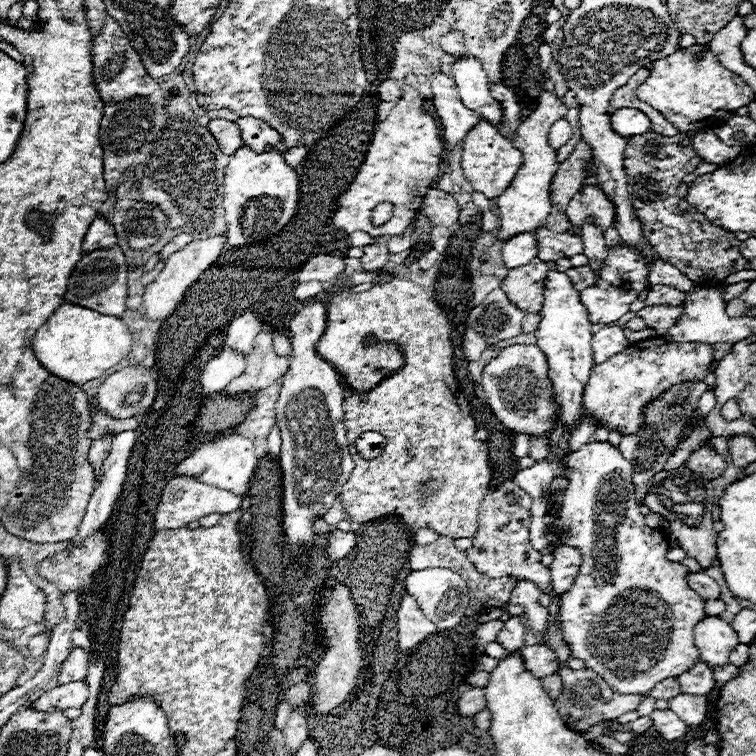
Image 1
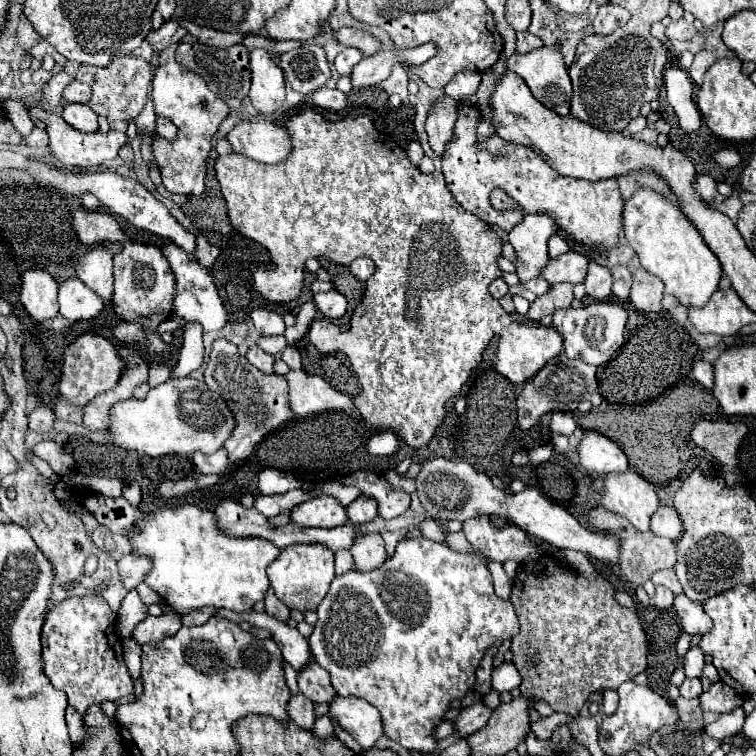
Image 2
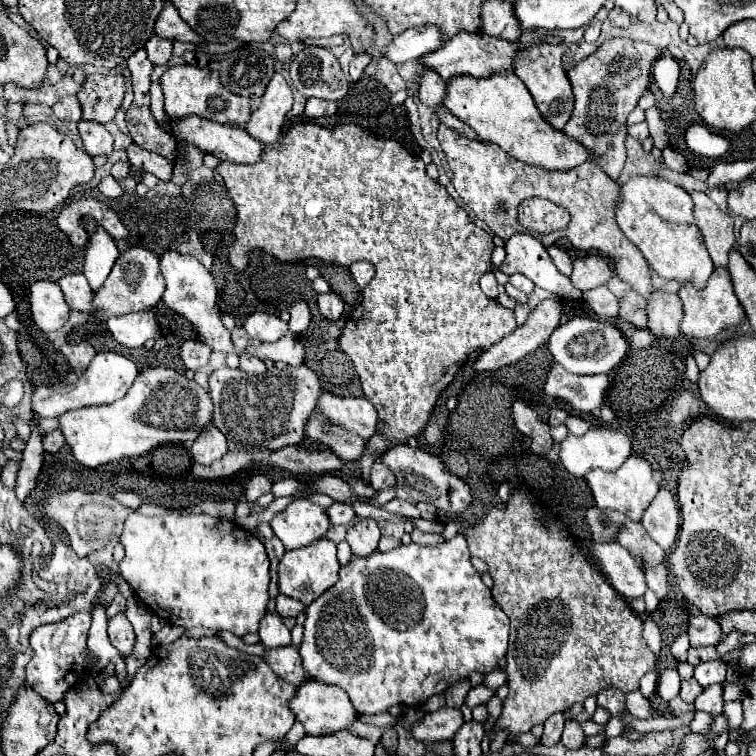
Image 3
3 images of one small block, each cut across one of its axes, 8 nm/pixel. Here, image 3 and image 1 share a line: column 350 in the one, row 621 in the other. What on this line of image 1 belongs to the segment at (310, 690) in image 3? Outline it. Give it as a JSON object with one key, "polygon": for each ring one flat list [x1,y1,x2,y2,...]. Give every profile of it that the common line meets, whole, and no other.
{"polygon":[[708,616,706,622,696,624,694,640,696,648,700,650,700,658,708,666,730,664,730,654,734,646,740,644,734,628,722,618,712,618,712,616]]}

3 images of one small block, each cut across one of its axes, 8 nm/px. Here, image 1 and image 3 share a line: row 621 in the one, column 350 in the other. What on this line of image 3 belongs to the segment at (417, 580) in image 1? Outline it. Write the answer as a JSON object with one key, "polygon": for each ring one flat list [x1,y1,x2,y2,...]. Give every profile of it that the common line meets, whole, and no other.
{"polygon":[[318,410,308,418,304,438,328,446,340,460,360,460,368,452,368,440,344,426,332,424]]}

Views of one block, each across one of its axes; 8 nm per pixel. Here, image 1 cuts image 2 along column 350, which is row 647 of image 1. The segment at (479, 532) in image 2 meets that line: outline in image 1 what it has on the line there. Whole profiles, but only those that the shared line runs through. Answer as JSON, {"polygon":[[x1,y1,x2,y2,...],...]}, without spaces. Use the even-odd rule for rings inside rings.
{"polygon":[[592,442,564,460,536,462,532,468,520,470,514,476,514,482,532,498,532,546,542,550,554,538,552,528,560,526,568,532,560,542,574,546,582,554,580,572,572,582,572,588,560,594,558,608,560,630,564,640,570,644,572,658,584,660,586,668,600,674,618,694,648,694,658,682,676,678,690,670,700,660,700,652,694,646,694,626,706,618,706,600,686,584,686,568,680,562,670,562,666,558,666,534,660,534,658,528,646,526,646,516,640,512,640,504,634,498,632,466,622,458,620,450,612,448,608,442],[560,474,566,474,570,482,566,490,554,496,552,510,548,512,550,482]]}

